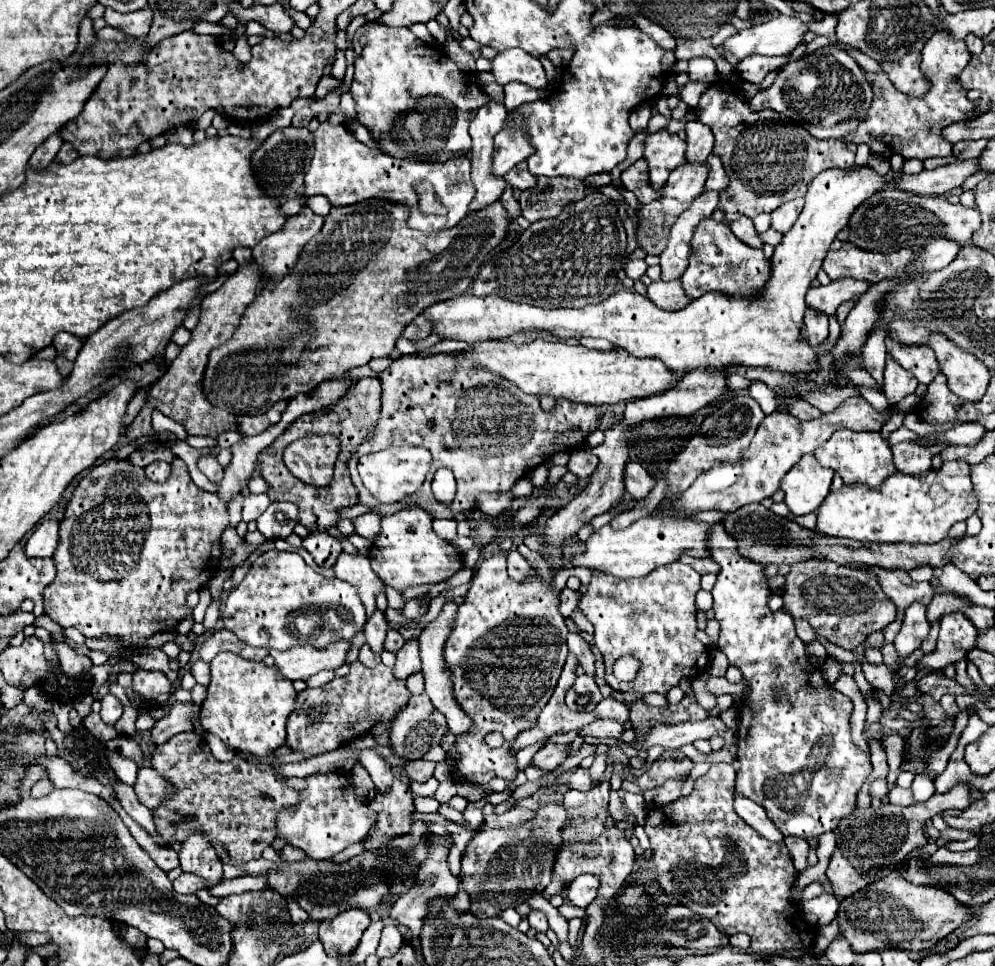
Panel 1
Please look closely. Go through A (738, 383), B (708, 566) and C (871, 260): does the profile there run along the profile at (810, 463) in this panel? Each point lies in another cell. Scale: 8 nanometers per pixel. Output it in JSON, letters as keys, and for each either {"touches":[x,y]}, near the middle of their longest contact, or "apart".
{"A":"apart","B":"apart","C":"apart"}

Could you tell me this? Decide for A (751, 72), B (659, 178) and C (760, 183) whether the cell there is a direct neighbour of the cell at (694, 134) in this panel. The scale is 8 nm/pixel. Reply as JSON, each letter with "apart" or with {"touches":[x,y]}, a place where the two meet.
{"A":"apart","B":{"touches":[685,151]},"C":{"touches":[711,132]}}

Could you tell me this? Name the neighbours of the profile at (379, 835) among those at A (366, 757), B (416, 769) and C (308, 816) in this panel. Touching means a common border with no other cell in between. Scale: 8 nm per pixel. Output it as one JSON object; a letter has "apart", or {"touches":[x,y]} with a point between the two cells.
{"A":{"touches":[389,787]},"B":{"touches":[403,777]},"C":{"touches":[375,821]}}

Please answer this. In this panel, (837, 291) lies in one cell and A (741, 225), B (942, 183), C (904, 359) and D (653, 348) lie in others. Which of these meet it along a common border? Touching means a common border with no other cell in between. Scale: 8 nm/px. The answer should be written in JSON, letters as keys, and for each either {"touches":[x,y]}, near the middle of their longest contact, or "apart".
{"A":"apart","B":"apart","C":"apart","D":{"touches":[804,297]}}

